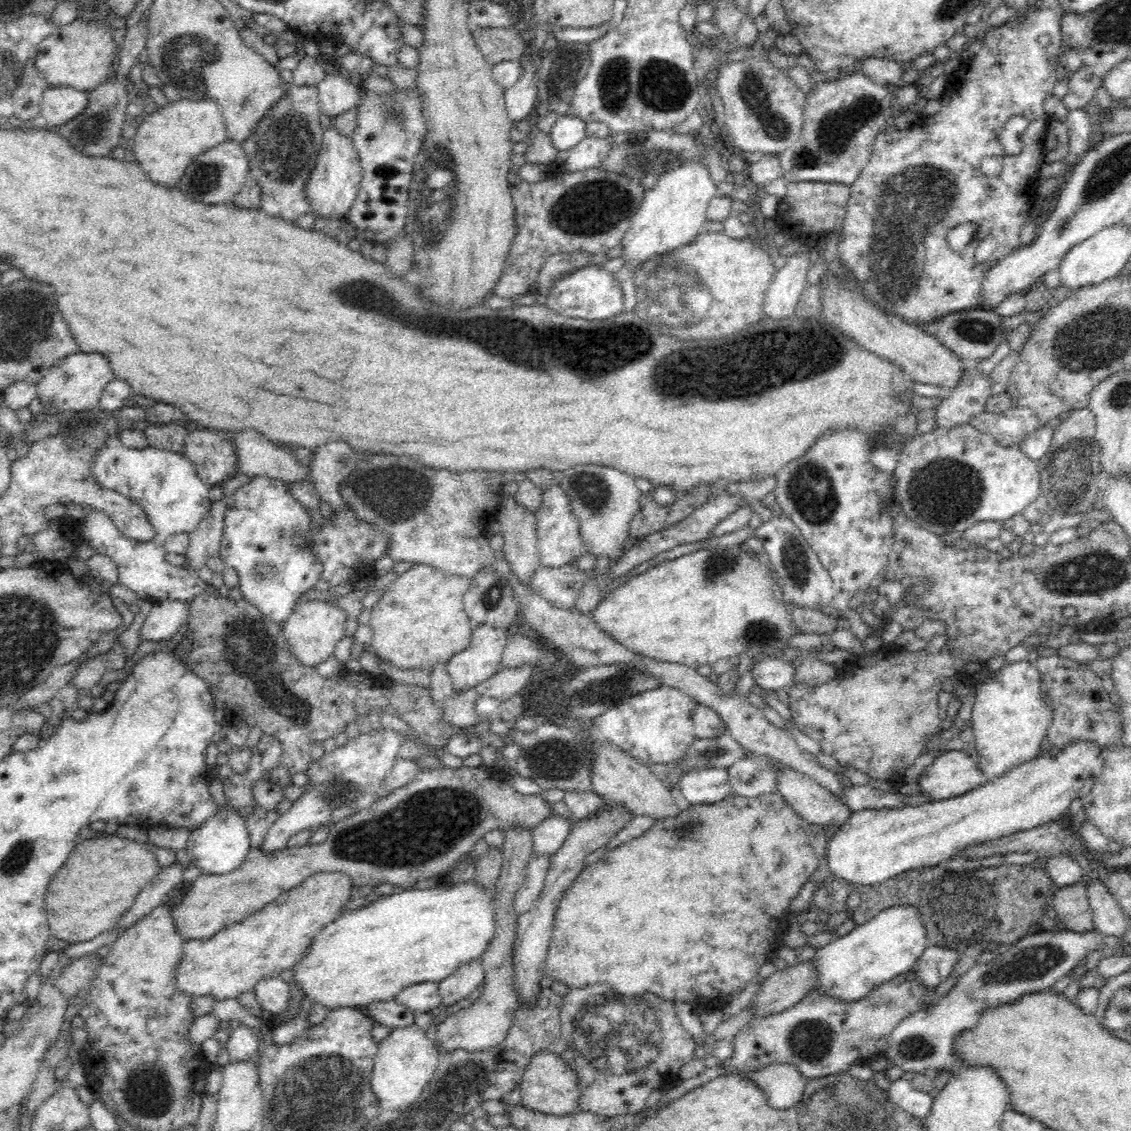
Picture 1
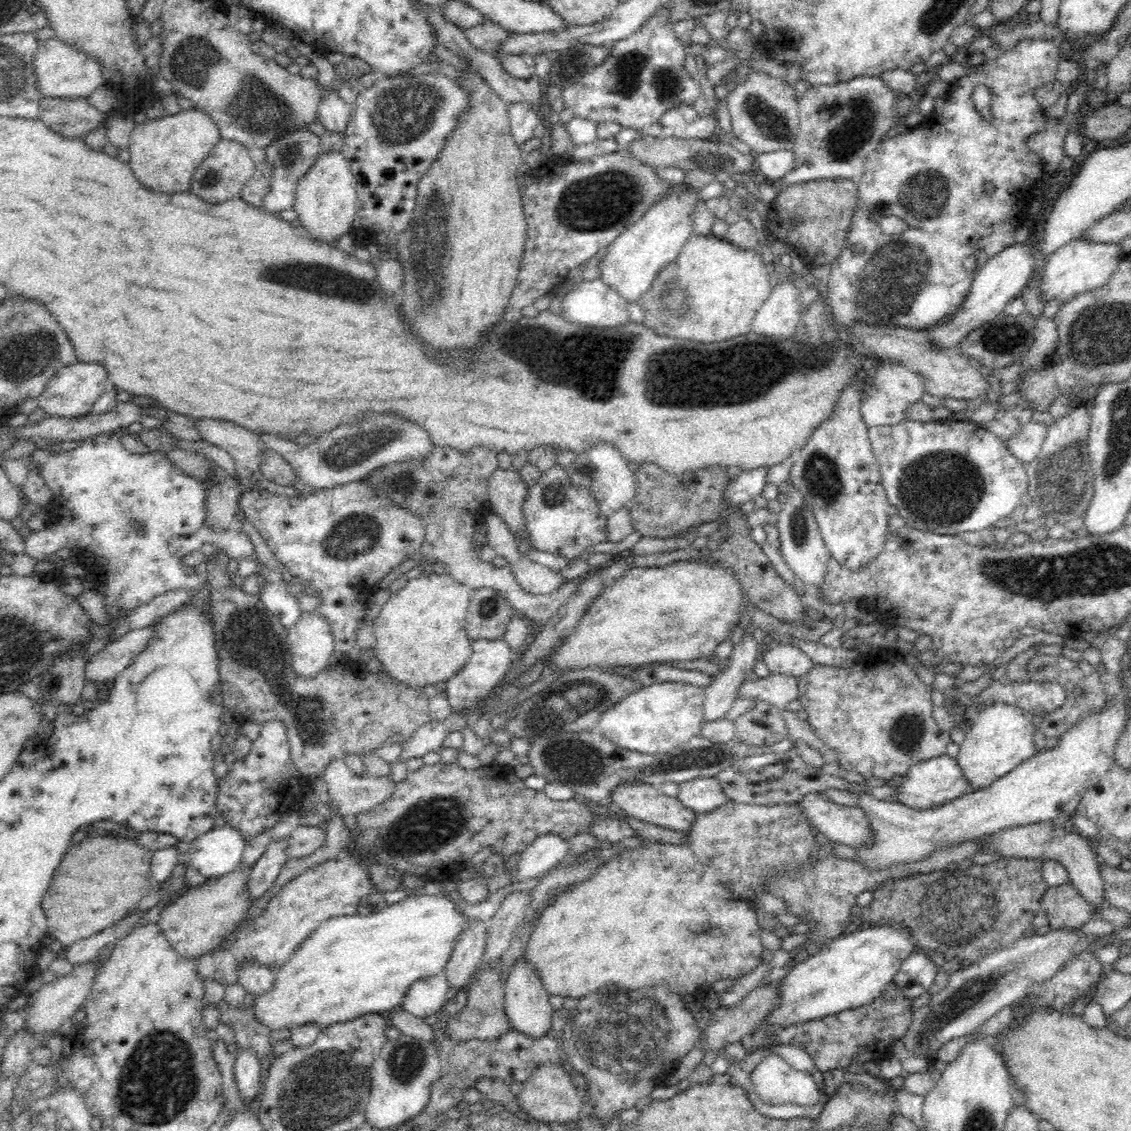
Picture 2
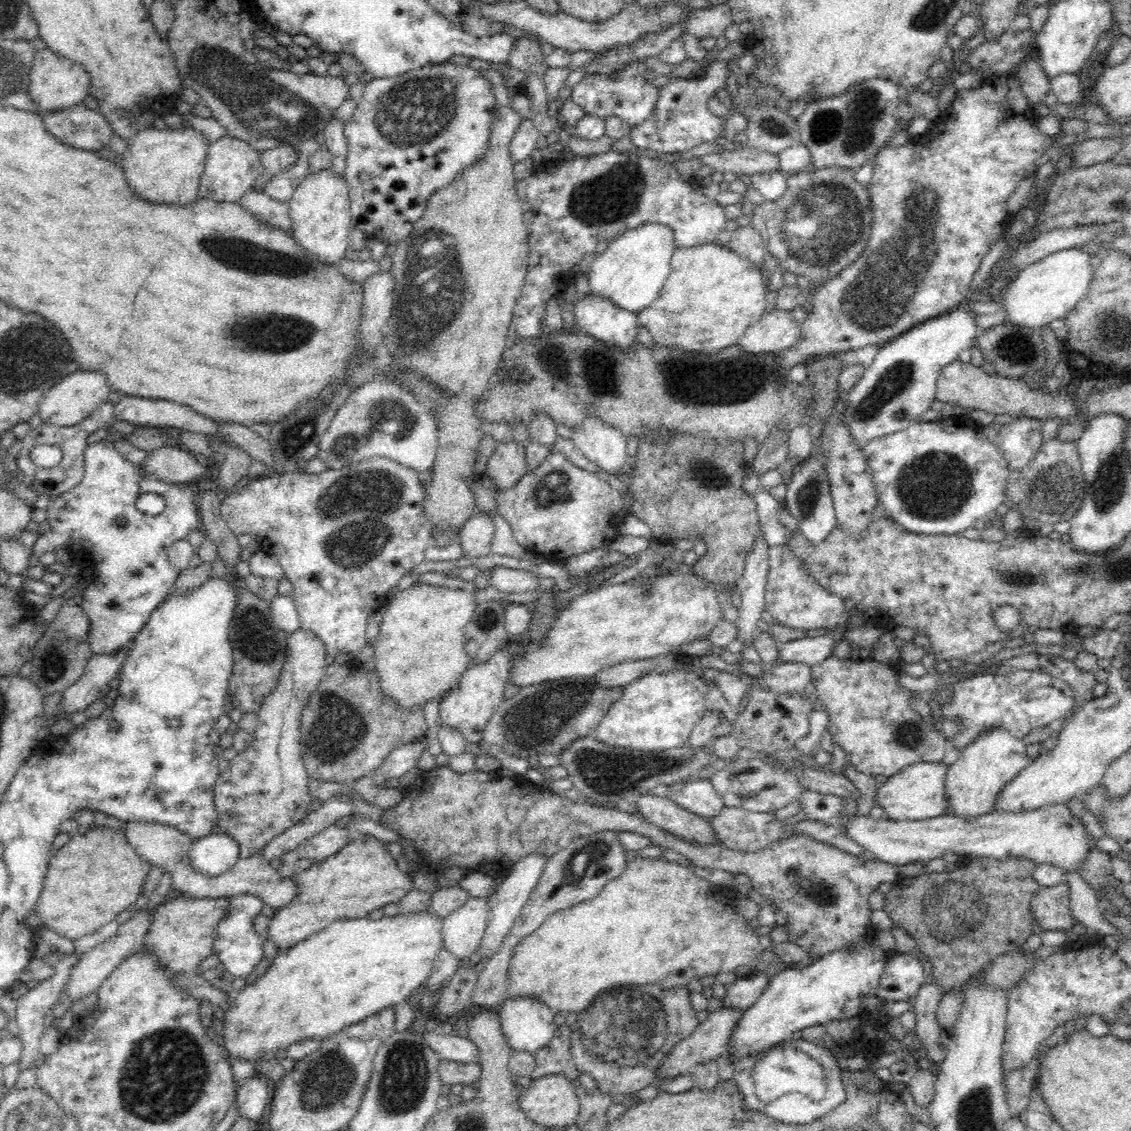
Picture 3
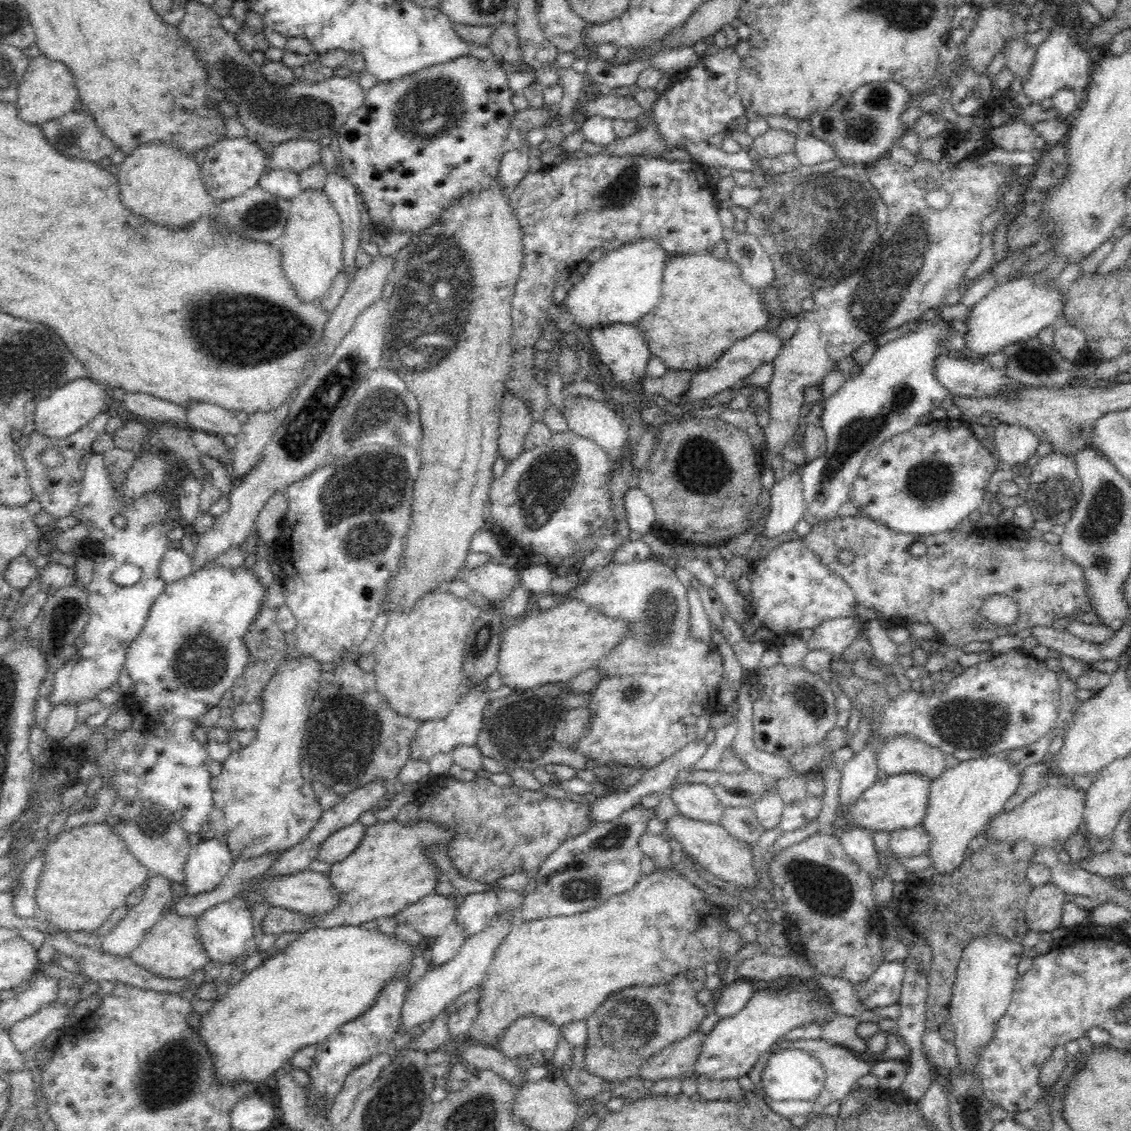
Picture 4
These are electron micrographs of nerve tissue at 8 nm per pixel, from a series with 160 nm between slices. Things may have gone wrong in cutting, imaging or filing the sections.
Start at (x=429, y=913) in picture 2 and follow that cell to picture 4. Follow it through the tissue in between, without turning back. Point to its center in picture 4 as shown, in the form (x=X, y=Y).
(x=326, y=977)

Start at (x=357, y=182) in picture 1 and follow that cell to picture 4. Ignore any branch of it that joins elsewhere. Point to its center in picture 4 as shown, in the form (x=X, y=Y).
(x=313, y=250)

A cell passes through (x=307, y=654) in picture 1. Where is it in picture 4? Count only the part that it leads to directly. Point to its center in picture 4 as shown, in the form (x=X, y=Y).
(x=261, y=803)

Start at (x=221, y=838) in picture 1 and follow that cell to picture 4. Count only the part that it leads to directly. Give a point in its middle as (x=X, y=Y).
(x=209, y=863)

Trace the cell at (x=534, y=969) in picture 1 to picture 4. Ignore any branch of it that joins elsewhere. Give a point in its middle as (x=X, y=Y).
(x=529, y=1037)

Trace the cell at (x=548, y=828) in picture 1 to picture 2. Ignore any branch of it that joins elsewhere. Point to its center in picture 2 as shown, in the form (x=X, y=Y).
(x=541, y=856)

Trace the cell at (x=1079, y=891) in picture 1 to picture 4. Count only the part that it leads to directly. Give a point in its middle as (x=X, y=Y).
(x=1044, y=908)

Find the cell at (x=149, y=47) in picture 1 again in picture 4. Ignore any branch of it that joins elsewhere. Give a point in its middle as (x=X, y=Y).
(x=273, y=113)

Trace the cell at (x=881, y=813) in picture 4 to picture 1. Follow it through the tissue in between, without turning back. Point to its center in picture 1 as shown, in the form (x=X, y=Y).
(x=955, y=773)

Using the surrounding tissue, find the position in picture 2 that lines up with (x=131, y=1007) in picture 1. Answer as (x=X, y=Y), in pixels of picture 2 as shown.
(x=131, y=1007)

